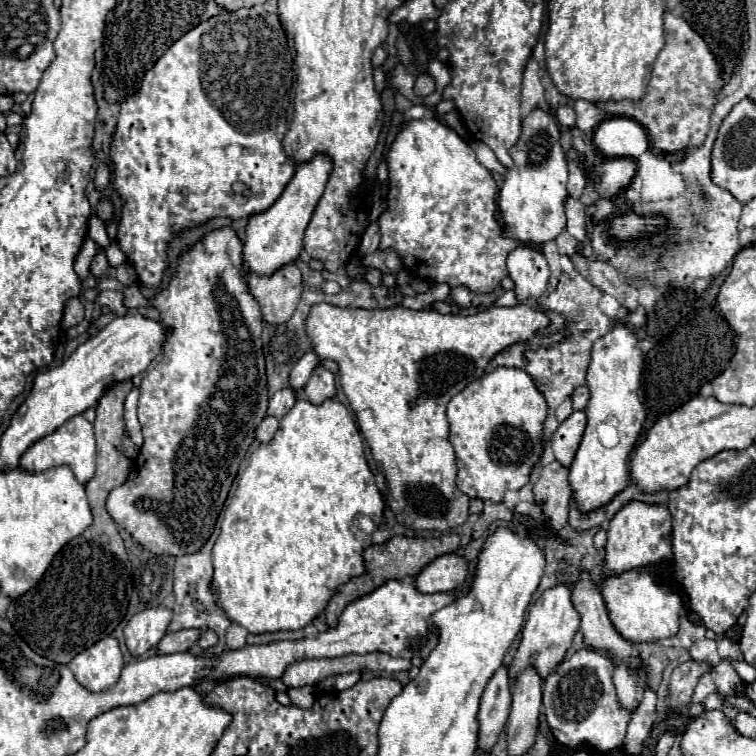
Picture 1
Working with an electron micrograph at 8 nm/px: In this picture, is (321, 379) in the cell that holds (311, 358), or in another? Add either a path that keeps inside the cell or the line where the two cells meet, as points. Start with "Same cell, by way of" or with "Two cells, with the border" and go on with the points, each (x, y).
Two cells, with the border (300, 394), (302, 390), (305, 388), (305, 385), (309, 382), (311, 375), (314, 373), (314, 370), (320, 365)

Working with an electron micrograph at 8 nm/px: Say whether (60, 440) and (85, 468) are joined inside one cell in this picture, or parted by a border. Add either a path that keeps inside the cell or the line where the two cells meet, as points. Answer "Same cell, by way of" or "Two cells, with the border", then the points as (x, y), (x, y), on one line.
Same cell, by way of (83, 447), (86, 467)

